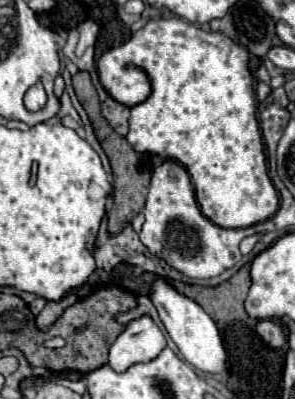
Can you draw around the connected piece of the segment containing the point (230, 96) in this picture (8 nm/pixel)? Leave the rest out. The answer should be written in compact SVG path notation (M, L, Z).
M159 18L149 20L125 44L109 50L105 56L141 68L151 80L151 96L131 108L127 142L139 154L149 152L183 164L199 192L199 208L211 222L223 228L247 228L277 212L279 198L265 166L263 140L255 116L253 74L249 72L251 52L247 48L221 32L205 32L183 18Z

